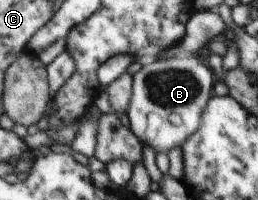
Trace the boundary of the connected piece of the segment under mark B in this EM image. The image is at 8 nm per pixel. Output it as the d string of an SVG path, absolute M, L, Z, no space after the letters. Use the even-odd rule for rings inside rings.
M186 54L173 58L157 57L155 59L155 62L142 66L139 71L134 74L133 78L133 96L131 97L129 108L126 111L130 121L129 127L131 128L131 130L136 134L136 137L139 137L143 141L144 145L154 148L156 150L156 153L166 154L168 153L168 151L170 151L170 149L174 149L174 147L181 147L181 145L184 143L184 140L186 140L189 135L192 135L192 133L194 133L194 131L199 128L201 111L204 109L206 102L213 95L213 84L215 82L213 73L210 71L210 69L206 68L202 63L200 63L200 61L198 61L195 54Z

